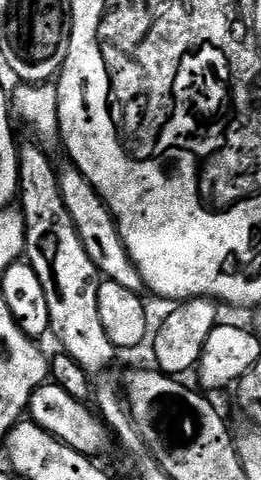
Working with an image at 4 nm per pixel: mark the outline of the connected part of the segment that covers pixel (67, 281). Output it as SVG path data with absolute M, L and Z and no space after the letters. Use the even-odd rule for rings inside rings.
M20 142L19 194L25 229L27 230L26 262L41 277L45 301L49 301L50 334L59 338L61 351L81 367L88 376L99 375L117 356L117 349L109 341L97 313L97 293L101 276L93 265L81 237L61 201L59 171L51 164L48 152L38 142ZM47 154L47 155L46 155ZM23 202L23 203L22 203Z

